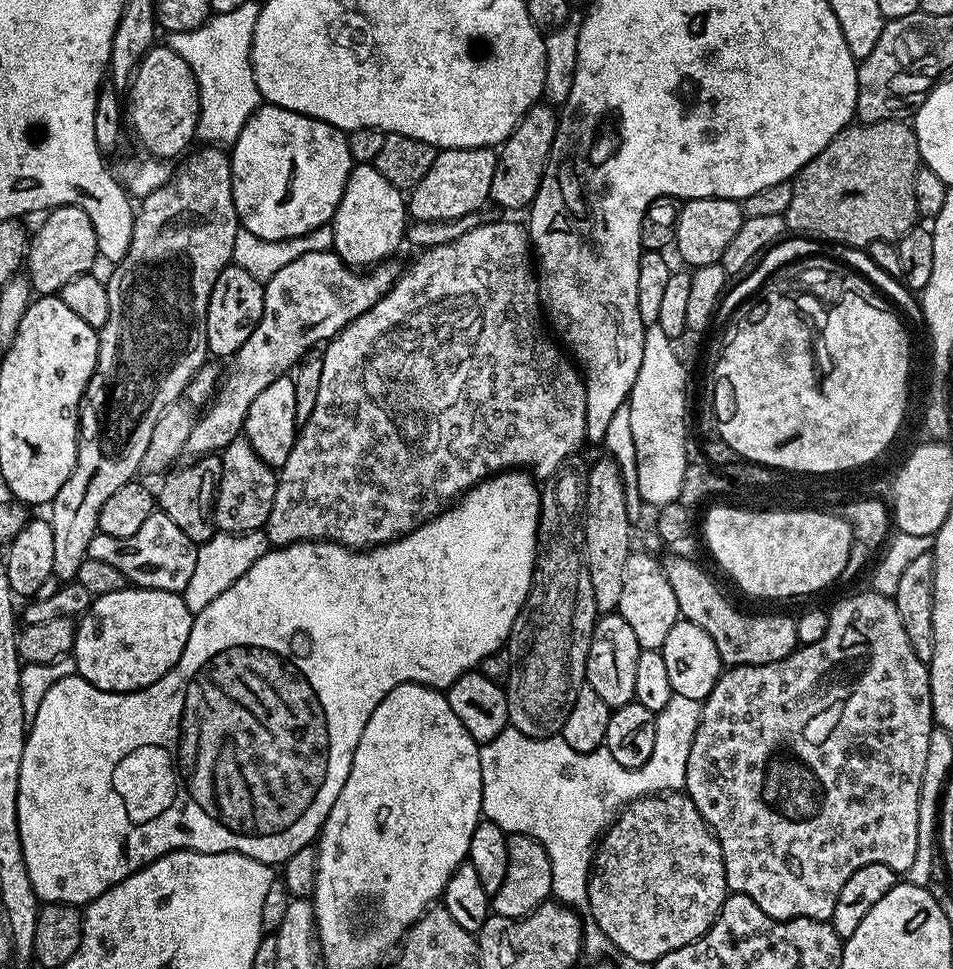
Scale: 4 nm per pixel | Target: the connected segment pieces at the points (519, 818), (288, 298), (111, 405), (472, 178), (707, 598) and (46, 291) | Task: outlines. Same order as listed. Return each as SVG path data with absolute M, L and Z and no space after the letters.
M672 695L668 705L656 713L654 754L646 758L641 768L618 766L618 762L614 762L614 754L610 754L610 750L603 746L593 752L576 752L565 742L563 735L539 740L522 734L517 728L504 728L480 750L483 819L494 822L503 832L529 836L543 844L550 858L552 896L573 910L583 909L588 903L588 877L592 875L592 857L596 845L612 821L620 815L620 809L641 796L655 796L683 789L686 758L690 758L690 746L698 730L700 706L701 701L694 698Z
M329 250L304 253L278 270L264 284L264 309L258 326L254 326L250 338L231 357L232 365L223 373L215 396L197 415L194 430L186 438L185 453L192 458L219 454L237 440L243 433L250 402L270 382L291 373L306 353L333 340L347 324L375 306L400 276L402 264L398 261L389 258L360 271Z
M200 146L200 149L181 166L169 175L168 183L163 184L158 190L154 190L149 196L143 197L139 201L136 221L130 240L130 250L126 258L122 258L115 265L109 276L106 276L108 285L108 297L110 298L110 315L106 318L106 326L98 330L100 345L98 346L98 358L96 359L96 369L90 378L90 382L84 391L84 398L80 401L80 437L76 443L76 461L74 470L66 482L62 482L62 490L53 498L50 505L50 523L54 530L54 566L52 574L60 582L75 581L78 574L78 566L88 559L88 547L90 538L94 538L98 531L98 510L102 510L102 505L110 494L115 494L119 488L126 486L126 482L137 479L140 472L142 457L146 455L146 446L150 443L150 437L154 426L158 423L158 417L166 406L177 403L187 393L188 383L194 378L194 374L209 359L210 353L206 342L206 314L208 313L208 303L214 282L218 282L218 274L233 263L232 251L234 250L235 235L240 231L240 219L236 216L234 206L234 194L232 193L232 157L223 147L220 146Z
M445 148L437 151L430 170L407 197L409 217L428 224L432 220L460 220L479 213L479 208L490 200L490 182L494 182L497 155L496 148Z
M688 556L663 557L666 582L670 582L670 590L674 590L674 598L678 598L678 610L681 617L694 626L702 626L710 638L714 638L714 646L718 646L721 665L737 668L748 664L765 664L778 662L795 652L800 639L795 619L788 616L751 616L748 612L739 612L724 597L724 592L708 577L708 572L700 564L695 564Z
M78 204L53 208L41 220L44 221L37 226L36 232L34 228L28 241L26 274L33 293L50 296L59 294L70 278L87 276L95 269L92 267L98 259L96 235L90 214Z

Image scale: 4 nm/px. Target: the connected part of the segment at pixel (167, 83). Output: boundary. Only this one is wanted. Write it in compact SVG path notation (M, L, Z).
M154 46L140 60L138 70L132 76L132 85L126 93L126 124L136 135L136 140L149 152L152 158L168 158L176 156L196 136L196 124L200 121L200 91L196 85L194 74L174 50L166 46Z

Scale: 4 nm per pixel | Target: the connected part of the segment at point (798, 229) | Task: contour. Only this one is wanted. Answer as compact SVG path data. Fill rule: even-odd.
M883 120L873 124L853 122L843 128L791 181L793 198L783 213L787 231L827 242L835 246L867 249L870 242L891 240L906 235L917 223L914 178L922 167L916 134L911 123L902 120Z

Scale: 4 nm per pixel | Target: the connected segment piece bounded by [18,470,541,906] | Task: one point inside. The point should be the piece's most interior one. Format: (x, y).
(243, 746)

